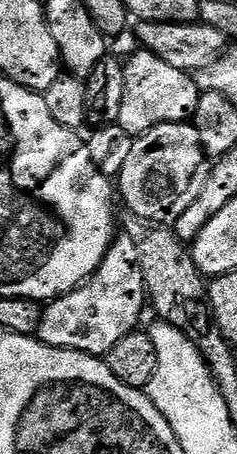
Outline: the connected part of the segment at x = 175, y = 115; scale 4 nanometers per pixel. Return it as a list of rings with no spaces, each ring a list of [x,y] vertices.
[[[139,51],[135,57],[129,58],[125,66],[124,103],[120,103],[120,119],[117,124],[128,131],[131,137],[136,138],[164,123],[189,122],[196,115],[200,90],[191,74],[145,51]]]

